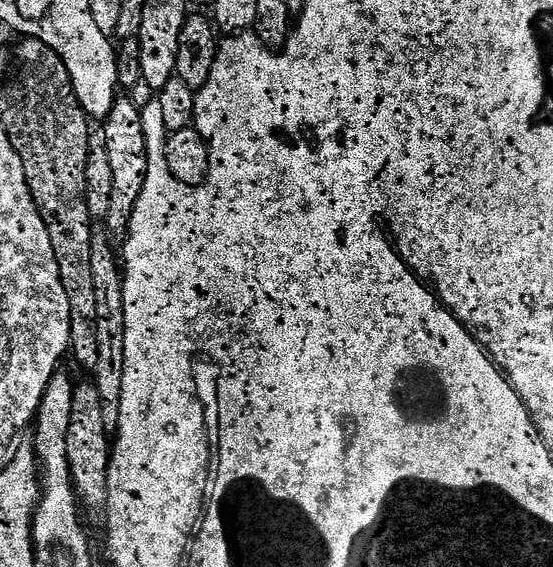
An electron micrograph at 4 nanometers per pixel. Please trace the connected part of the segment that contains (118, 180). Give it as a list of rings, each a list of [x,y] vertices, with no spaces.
[[[125,96],[118,97],[111,112],[103,119],[105,126],[105,150],[109,153],[109,170],[113,173],[113,191],[109,194],[109,212],[107,222],[125,222],[131,224],[131,212],[143,192],[143,184],[149,171],[148,138],[144,134],[142,107]]]

